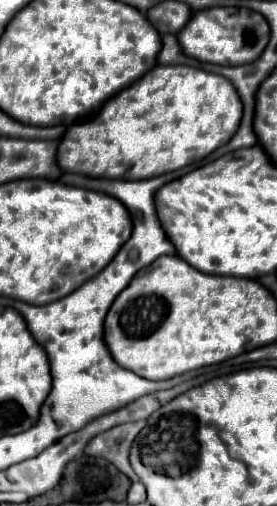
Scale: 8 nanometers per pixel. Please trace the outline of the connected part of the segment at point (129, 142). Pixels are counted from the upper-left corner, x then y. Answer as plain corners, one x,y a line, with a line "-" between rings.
157,65
133,87
117,93
95,119
69,125
59,141
57,163
63,171
105,179
151,179
167,171
197,163
231,141
241,123
243,103
229,79
189,65

